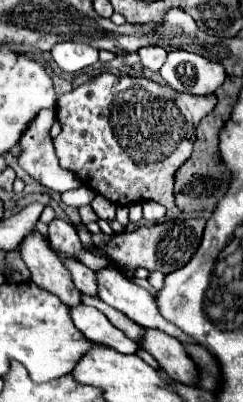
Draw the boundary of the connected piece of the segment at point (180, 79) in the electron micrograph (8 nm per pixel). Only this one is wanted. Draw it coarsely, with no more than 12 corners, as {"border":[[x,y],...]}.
{"border":[[169,52],[159,74],[187,94],[213,94],[227,78],[219,62]]}

